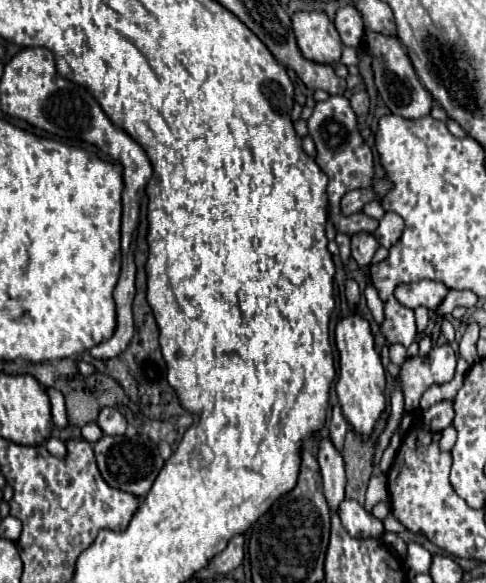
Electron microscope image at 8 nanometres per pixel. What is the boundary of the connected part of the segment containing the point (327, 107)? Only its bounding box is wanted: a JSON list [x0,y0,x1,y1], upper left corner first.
[308,95,378,235]

